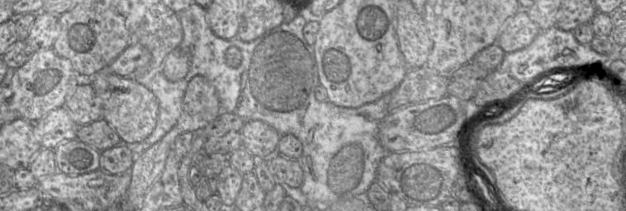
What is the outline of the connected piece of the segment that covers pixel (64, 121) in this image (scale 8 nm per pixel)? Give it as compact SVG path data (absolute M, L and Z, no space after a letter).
M65 106L50 111L35 123L36 136L42 148L55 149L66 140L77 138L79 125Z

